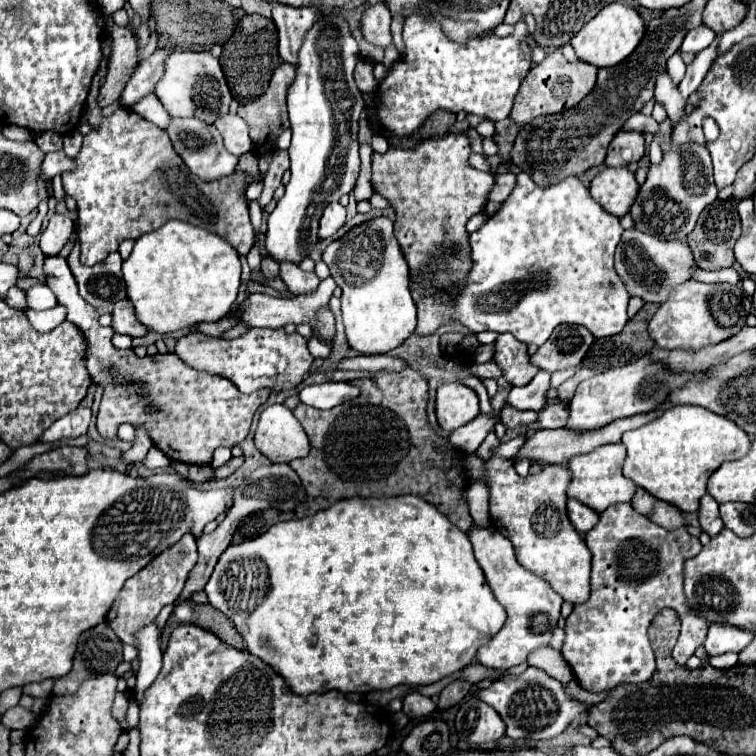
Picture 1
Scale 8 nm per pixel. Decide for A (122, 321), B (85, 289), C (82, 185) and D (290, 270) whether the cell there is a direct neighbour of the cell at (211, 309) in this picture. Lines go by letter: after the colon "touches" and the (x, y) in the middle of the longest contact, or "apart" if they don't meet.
A: touches (136, 315)
B: touches (123, 279)
C: touches (196, 226)
D: apart

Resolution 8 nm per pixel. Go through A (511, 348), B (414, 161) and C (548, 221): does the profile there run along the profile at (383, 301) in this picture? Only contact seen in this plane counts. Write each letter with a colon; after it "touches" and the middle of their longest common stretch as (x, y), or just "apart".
A: apart
B: touches (401, 249)
C: touches (416, 318)

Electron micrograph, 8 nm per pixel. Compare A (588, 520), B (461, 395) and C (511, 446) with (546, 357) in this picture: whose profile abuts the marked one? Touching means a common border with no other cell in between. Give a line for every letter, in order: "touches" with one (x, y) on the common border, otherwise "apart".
A: apart
B: apart
C: apart

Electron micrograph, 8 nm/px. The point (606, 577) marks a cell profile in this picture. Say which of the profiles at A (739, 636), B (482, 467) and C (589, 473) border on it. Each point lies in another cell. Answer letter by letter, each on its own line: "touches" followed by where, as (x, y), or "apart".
A: touches (706, 635)
B: touches (590, 571)
C: touches (614, 504)

